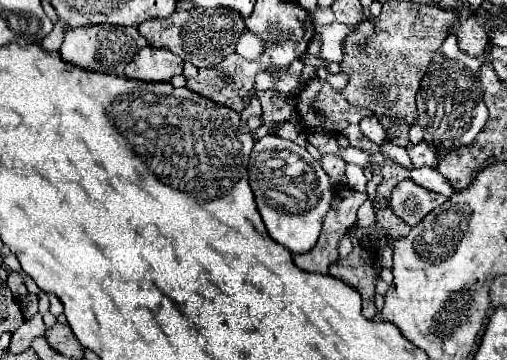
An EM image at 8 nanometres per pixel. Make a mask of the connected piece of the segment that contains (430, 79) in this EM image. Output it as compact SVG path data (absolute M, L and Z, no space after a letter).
M453 33L444 39L442 47L434 53L426 75L422 77L422 87L418 91L418 125L424 129L424 141L440 147L442 151L452 151L462 145L470 145L478 131L488 119L488 109L483 102L478 67L482 57L468 57L460 53L457 38Z

